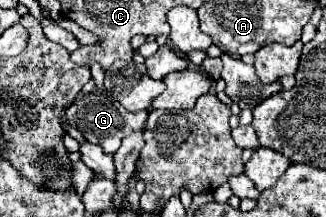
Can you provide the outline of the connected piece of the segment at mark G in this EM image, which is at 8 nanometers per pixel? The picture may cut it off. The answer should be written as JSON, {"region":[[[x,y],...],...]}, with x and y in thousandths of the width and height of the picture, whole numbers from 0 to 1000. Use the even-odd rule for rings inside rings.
{"region":[[[273,429],[273,438],[242,438],[230,456],[230,475],[218,475],[218,493],[206,493],[199,539],[206,539],[206,567],[236,585],[273,659],[291,659],[291,668],[316,677],[322,705],[353,705],[365,687],[377,631],[439,594],[439,576],[451,558],[451,512],[402,521],[402,512],[377,502],[365,484],[365,465],[353,465],[340,447],[322,447],[316,429]]]}

